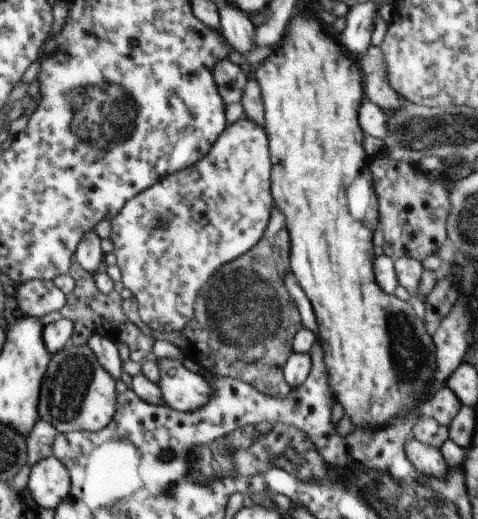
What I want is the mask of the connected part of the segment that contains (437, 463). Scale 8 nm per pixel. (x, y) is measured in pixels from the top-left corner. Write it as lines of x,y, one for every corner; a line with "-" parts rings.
409,436
405,440
405,454
417,472
434,476
434,478
444,478
448,465
444,460
440,448
426,446
418,442
416,438

